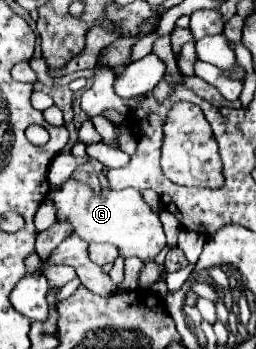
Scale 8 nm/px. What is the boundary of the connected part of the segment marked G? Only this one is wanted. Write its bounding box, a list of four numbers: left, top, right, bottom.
[48,178,166,260]

